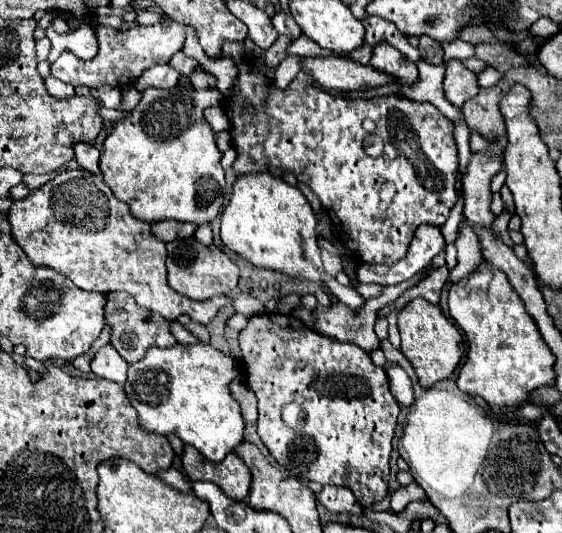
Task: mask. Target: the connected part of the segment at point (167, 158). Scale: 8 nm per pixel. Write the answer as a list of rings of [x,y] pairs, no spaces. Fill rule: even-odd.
[[[178,83],[172,89],[146,89],[140,103],[132,109],[130,119],[114,123],[114,131],[106,137],[100,155],[100,173],[114,197],[130,205],[134,217],[148,223],[176,219],[194,225],[204,225],[218,217],[224,205],[226,181],[220,167],[222,153],[216,147],[210,125],[202,117],[202,109],[208,105],[222,105],[222,93],[216,87],[194,89],[190,83]]]

